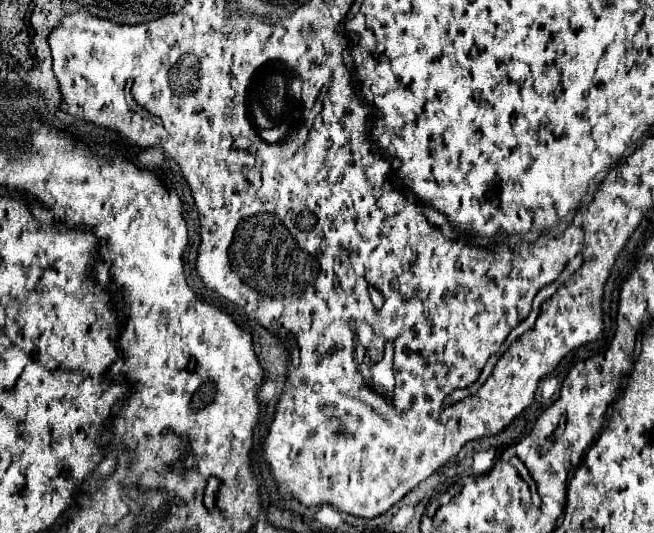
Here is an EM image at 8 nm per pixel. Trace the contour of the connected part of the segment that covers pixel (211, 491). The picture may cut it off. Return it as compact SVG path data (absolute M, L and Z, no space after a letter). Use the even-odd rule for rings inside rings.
M211 477L208 480L207 487L204 493L204 504L209 509L212 510L215 506L216 494L219 488L220 481L215 478Z

